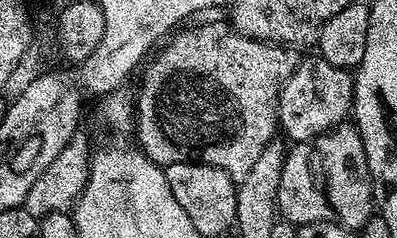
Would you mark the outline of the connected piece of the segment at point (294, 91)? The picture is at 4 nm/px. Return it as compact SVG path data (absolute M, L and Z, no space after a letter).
M320 55L302 59L301 65L287 78L279 94L277 123L280 131L286 132L293 142L308 142L336 128L352 113L354 77L350 69L331 66L331 62L321 59Z

